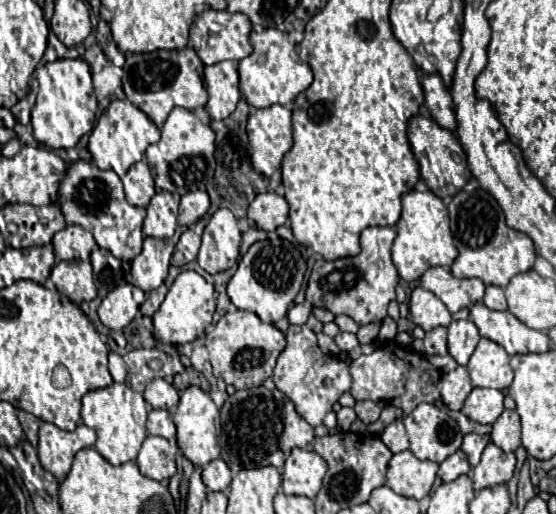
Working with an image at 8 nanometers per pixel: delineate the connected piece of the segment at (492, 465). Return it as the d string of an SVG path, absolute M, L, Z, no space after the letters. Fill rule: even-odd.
M490 442L482 452L480 464L470 472L474 490L506 484L514 476L514 466L516 466L516 456L512 452L500 450L496 444Z

